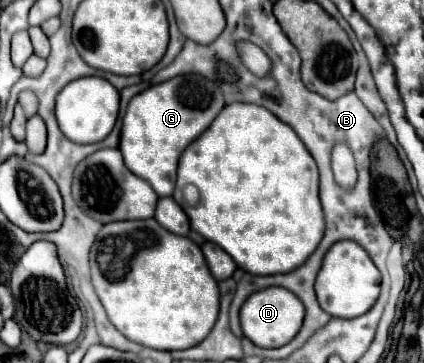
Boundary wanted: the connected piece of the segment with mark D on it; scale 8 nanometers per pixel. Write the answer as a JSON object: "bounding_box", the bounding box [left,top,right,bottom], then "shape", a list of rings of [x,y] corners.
{"bounding_box":[240,287,304,347],"shape":[[[268,287],[258,293],[252,293],[240,309],[240,325],[244,335],[258,347],[282,347],[290,343],[304,321],[304,305],[302,301],[284,287]]]}

